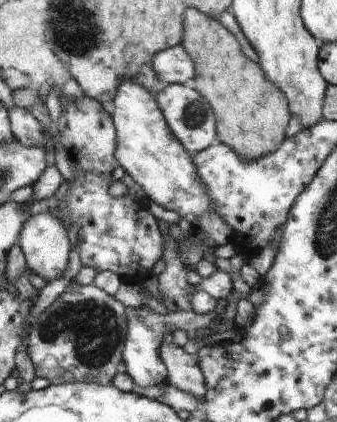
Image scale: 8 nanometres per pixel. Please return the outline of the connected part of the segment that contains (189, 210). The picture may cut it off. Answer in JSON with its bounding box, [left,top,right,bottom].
[111,79,214,219]

